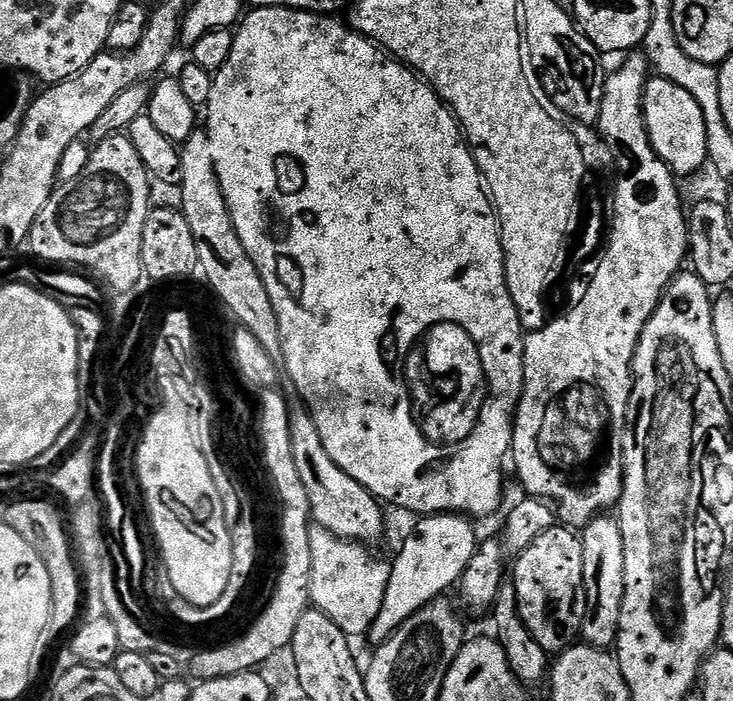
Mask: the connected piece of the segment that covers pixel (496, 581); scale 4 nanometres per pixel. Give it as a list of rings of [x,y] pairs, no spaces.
[[[521,498],[511,505],[508,521],[504,524],[504,537],[501,540],[479,541],[470,566],[466,566],[464,575],[458,585],[460,596],[476,612],[487,613],[496,603],[500,588],[506,582],[504,576],[504,548],[511,554],[519,554],[527,550],[530,542],[538,538],[538,534],[546,534],[546,530],[557,527],[558,512],[553,505],[539,498]]]

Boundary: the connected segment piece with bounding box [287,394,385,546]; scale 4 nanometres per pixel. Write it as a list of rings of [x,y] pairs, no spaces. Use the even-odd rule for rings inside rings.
[[[289,395],[287,401],[294,463],[306,488],[306,494],[309,495],[311,519],[319,527],[343,540],[355,540],[365,546],[371,545],[371,540],[378,539],[384,532],[385,509],[381,501],[366,491],[357,480],[350,478],[350,474],[346,474],[346,470],[342,470],[338,462],[334,462],[334,458],[326,454],[316,419],[302,403],[299,395]]]

